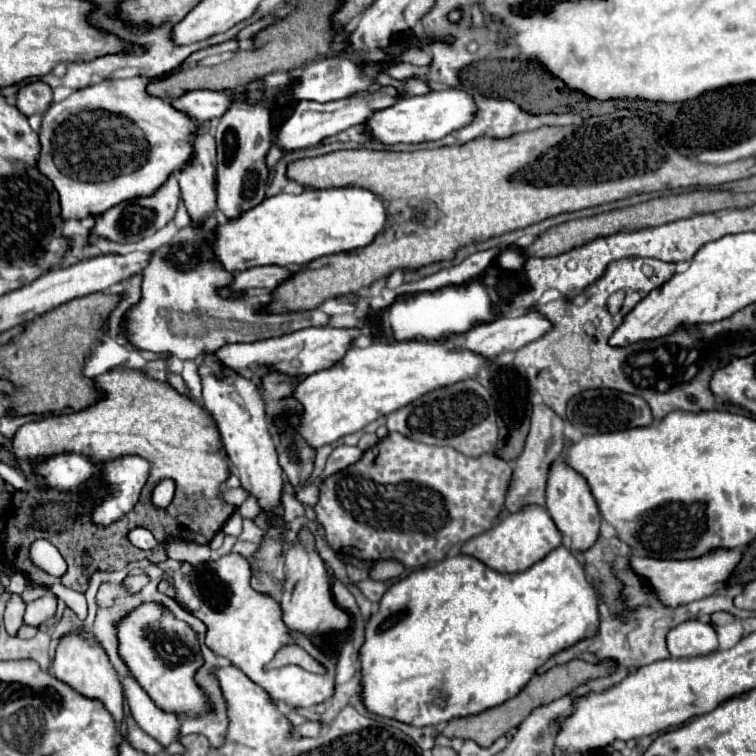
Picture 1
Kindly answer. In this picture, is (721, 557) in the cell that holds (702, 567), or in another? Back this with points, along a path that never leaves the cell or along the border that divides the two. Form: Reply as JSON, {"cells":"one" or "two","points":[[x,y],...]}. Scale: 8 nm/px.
{"cells":"one","points":[[711,565]]}

